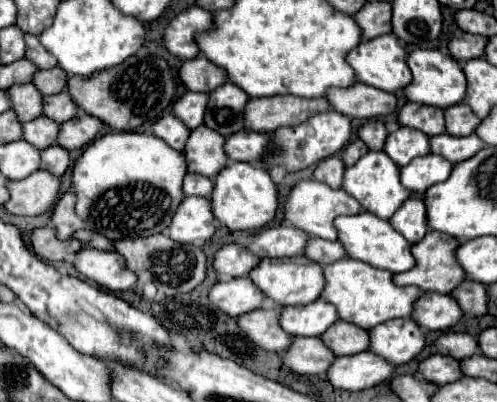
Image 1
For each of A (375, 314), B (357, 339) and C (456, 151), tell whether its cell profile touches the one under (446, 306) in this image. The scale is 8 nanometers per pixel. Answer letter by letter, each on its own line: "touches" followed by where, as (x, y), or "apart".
A: touches (415, 303)
B: apart
C: apart

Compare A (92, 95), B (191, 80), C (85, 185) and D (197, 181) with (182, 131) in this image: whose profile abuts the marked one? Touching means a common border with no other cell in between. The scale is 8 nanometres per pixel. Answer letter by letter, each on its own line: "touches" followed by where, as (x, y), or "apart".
A: touches (161, 117)
B: apart
C: touches (166, 142)
D: apart

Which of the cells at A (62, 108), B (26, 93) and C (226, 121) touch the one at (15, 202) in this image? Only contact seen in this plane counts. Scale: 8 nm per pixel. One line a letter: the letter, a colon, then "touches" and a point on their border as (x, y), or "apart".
A: apart
B: apart
C: apart

